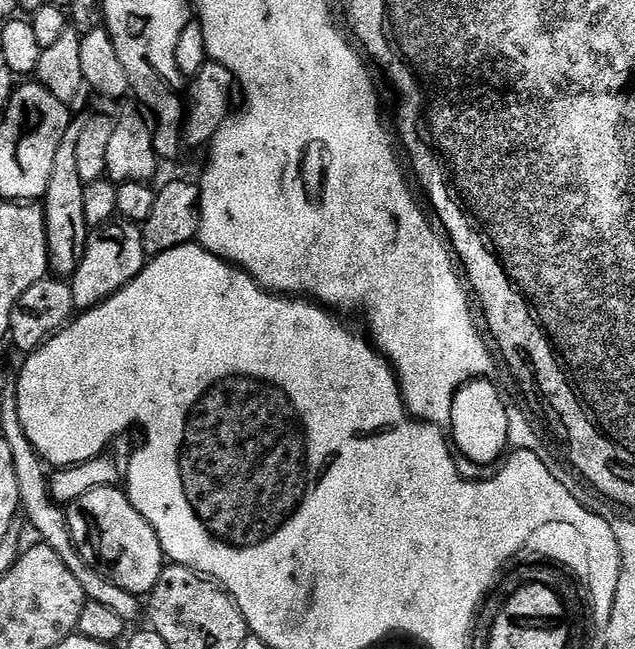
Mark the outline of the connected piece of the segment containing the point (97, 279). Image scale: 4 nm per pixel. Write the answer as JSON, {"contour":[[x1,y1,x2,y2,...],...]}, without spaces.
{"contour":[[117,219,111,224,91,229,82,262,70,278,77,309,87,310,98,306,106,298,122,290,122,286,126,286,143,270,146,263,143,238,141,225,131,224,128,220]]}

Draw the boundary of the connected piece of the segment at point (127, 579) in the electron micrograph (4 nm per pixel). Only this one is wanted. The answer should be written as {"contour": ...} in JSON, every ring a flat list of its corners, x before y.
{"contour":[[119,487,90,490,73,504,67,505,70,534,78,546,80,556,97,572,113,580,122,590,137,594,151,593,166,566,166,557,158,542,158,534,138,514]]}

